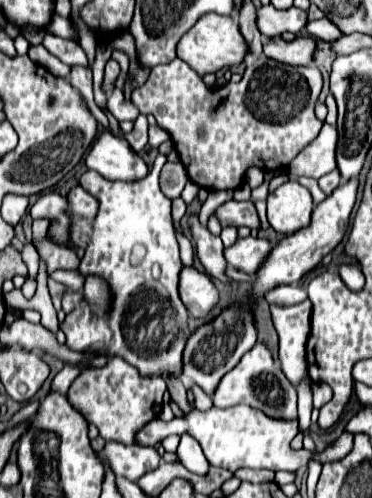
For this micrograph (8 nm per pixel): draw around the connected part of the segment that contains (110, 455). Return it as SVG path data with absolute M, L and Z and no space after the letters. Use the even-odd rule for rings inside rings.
M106 442L106 446L100 452L96 452L96 456L104 466L108 464L116 476L124 476L134 482L142 474L158 468L162 460L160 454L150 446L142 446L142 444L126 446L120 442Z

